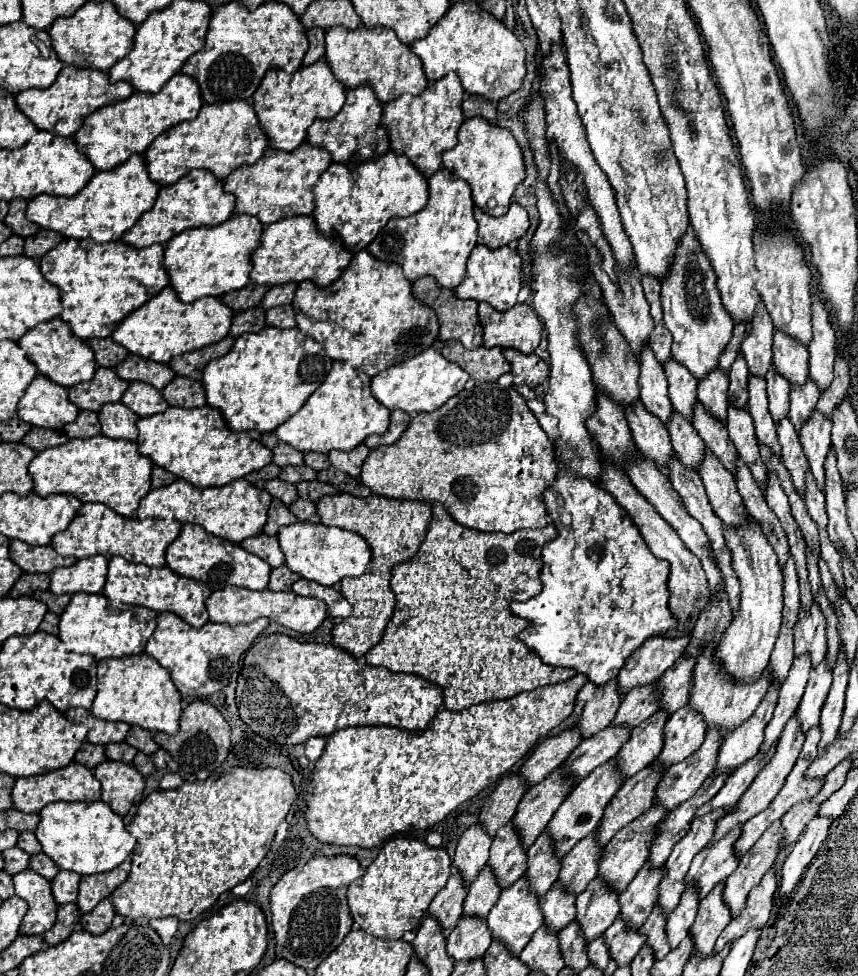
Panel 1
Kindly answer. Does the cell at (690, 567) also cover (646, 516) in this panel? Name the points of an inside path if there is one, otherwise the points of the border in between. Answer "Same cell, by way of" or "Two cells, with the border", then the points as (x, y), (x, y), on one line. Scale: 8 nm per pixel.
Same cell, by way of (687, 561)

